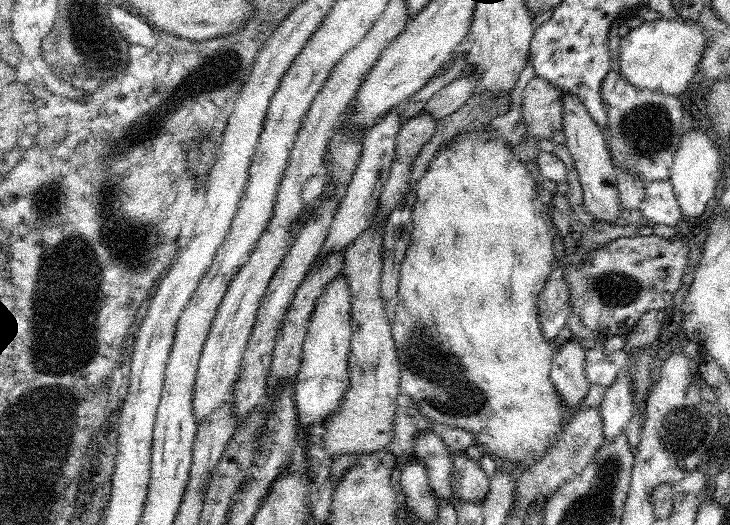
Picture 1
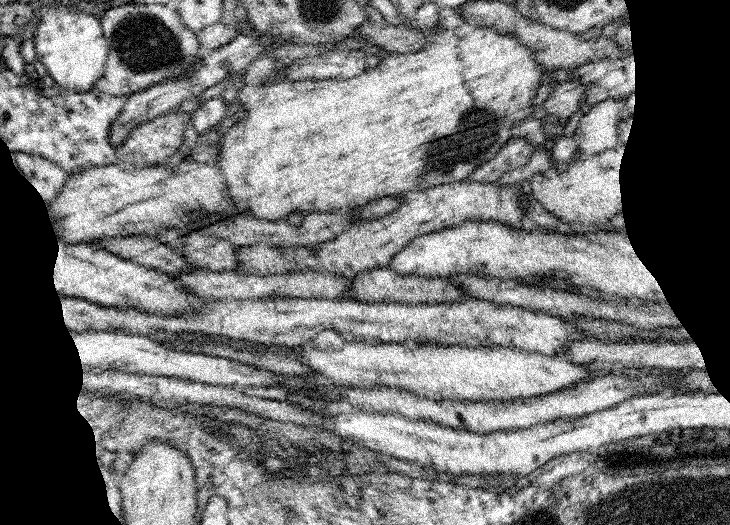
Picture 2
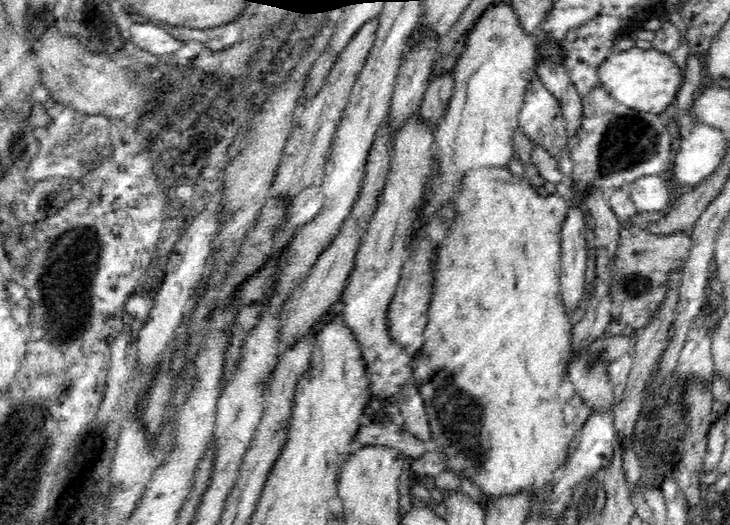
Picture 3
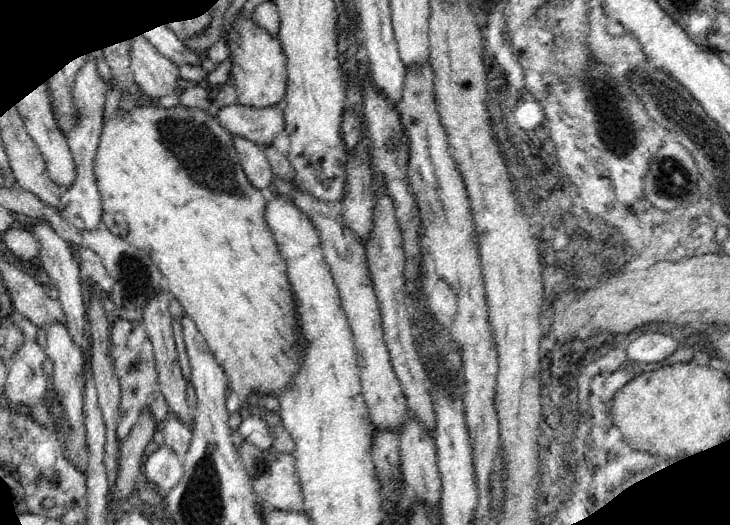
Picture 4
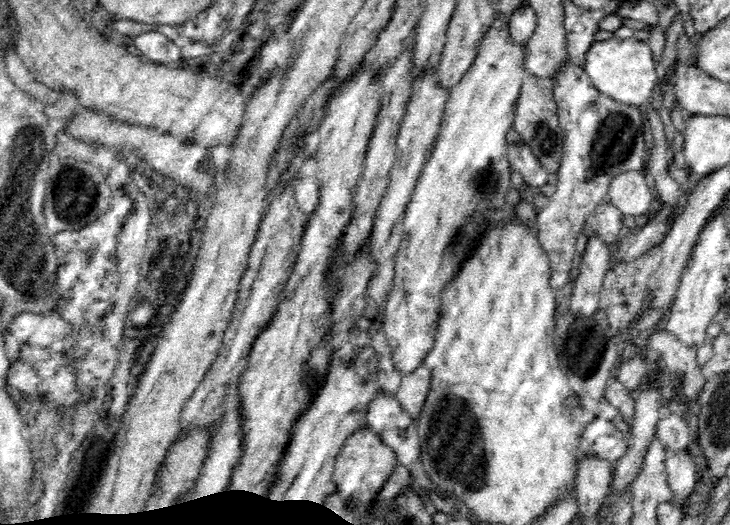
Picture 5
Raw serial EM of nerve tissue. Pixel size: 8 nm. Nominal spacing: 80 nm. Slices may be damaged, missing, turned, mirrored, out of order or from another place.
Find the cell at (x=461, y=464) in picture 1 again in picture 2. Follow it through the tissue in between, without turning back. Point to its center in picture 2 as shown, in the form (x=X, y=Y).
(x=566, y=98)

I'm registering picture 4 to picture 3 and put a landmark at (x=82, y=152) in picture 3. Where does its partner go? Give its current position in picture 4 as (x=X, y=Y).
(x=676, y=227)

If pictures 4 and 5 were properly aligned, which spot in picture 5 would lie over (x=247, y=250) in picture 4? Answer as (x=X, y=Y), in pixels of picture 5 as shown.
(x=462, y=324)

